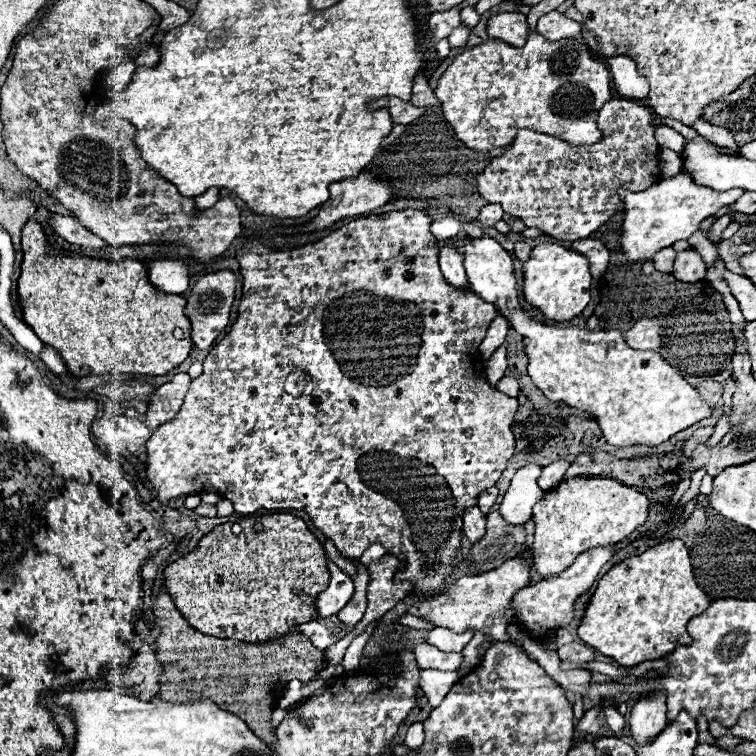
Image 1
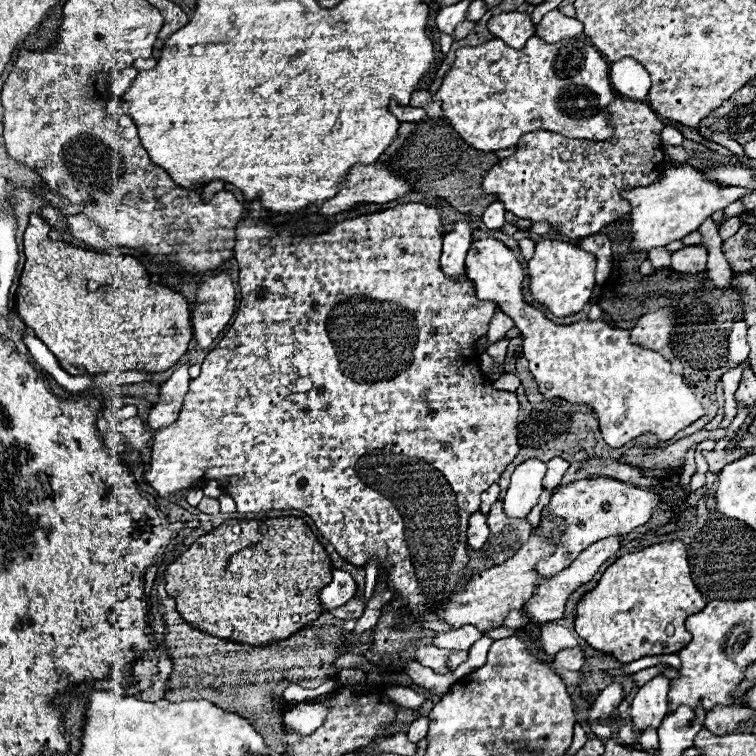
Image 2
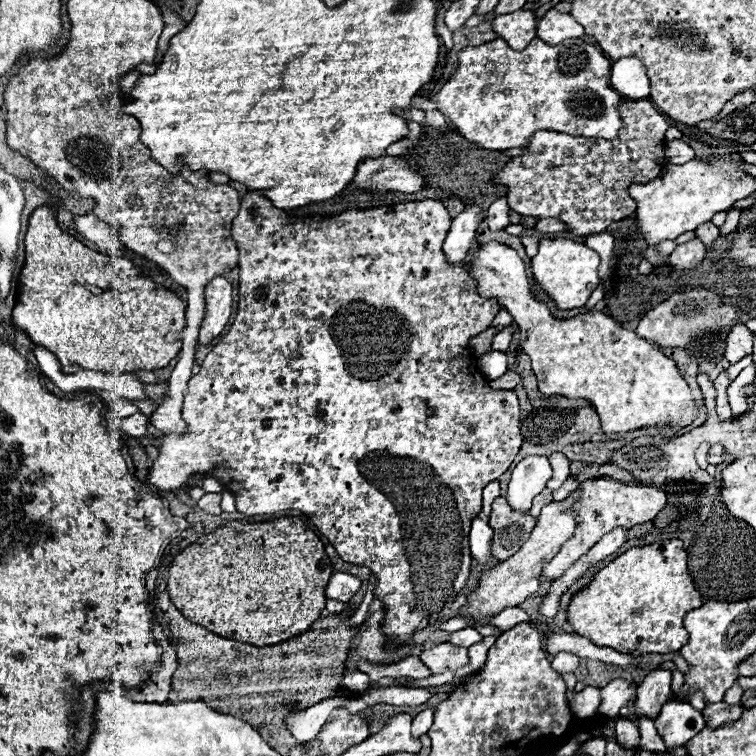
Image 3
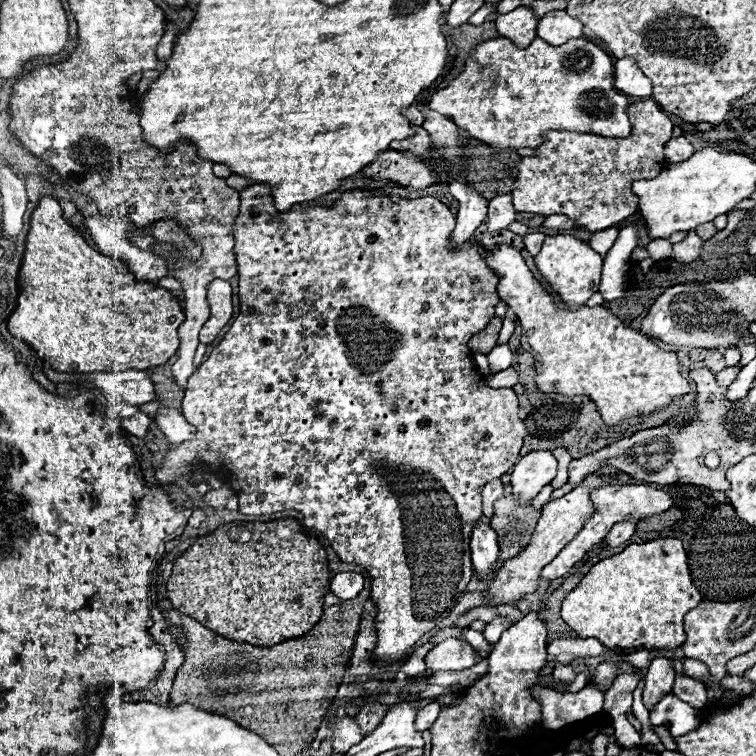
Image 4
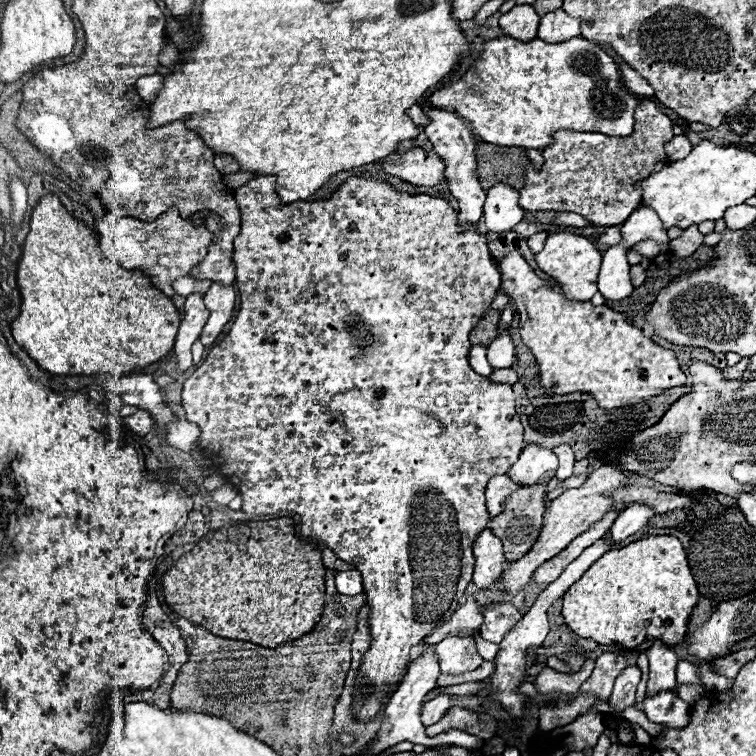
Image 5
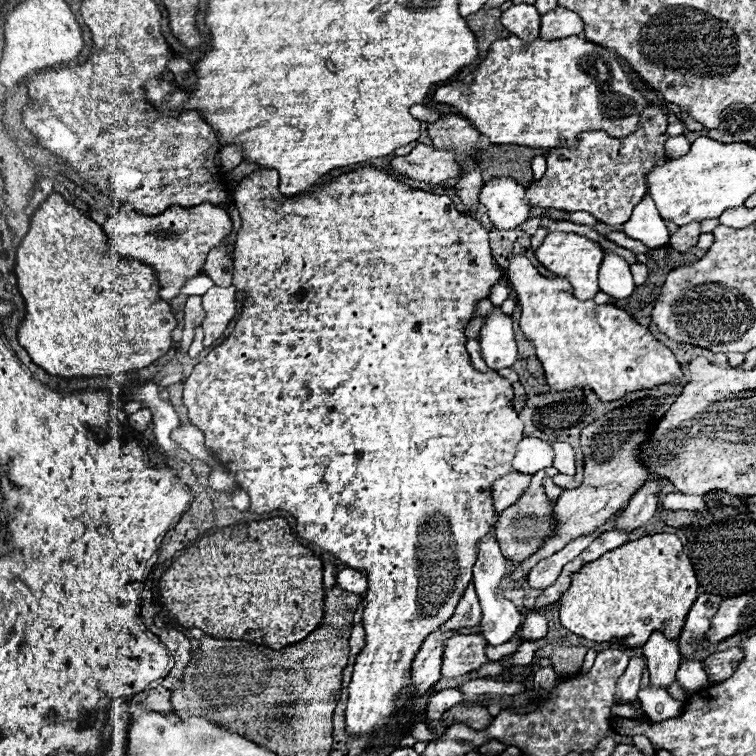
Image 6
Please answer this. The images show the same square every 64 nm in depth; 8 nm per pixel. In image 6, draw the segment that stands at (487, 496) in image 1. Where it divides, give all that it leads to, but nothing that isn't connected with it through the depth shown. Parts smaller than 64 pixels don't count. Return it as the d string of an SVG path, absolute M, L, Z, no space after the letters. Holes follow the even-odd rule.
M512 472L508 476L498 478L492 484L492 490L490 490L496 514L500 514L512 502L516 502L522 496L524 488L528 488L528 484L530 484L530 476L524 476L524 474L518 474L518 472Z

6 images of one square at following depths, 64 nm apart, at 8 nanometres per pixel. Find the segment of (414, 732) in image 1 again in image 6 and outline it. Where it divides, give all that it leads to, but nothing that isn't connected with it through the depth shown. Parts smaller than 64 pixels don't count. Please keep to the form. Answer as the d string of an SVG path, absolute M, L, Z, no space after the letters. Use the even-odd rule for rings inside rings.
M448 688L438 694L434 694L426 706L426 720L438 720L446 710L456 706L462 700L462 692L458 688Z

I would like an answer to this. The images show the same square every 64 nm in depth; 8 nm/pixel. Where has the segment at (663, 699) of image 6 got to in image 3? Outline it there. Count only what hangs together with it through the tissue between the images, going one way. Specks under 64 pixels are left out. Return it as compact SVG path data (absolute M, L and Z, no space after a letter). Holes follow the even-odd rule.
M668 700L664 704L654 724L666 744L666 752L684 746L692 736L696 736L696 732L700 732L706 726L698 710L694 710L686 702L676 702L676 700Z

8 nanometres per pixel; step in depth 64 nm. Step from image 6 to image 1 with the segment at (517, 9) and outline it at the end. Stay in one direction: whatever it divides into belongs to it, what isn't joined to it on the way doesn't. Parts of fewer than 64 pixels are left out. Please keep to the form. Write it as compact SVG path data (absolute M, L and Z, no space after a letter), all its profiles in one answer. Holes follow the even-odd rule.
M502 12L488 20L486 32L490 38L502 40L510 46L524 46L524 40L528 38L528 26L526 16L520 12Z

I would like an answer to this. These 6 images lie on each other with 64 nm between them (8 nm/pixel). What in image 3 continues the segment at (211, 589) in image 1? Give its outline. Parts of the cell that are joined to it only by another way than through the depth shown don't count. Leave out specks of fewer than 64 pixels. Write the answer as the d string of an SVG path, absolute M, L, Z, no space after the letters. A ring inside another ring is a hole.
M292 516L256 524L232 520L182 550L168 572L168 594L186 620L222 638L270 646L302 634L320 618L326 606L324 588L332 576L332 566L320 538L300 518Z

